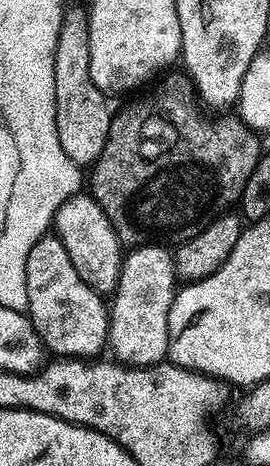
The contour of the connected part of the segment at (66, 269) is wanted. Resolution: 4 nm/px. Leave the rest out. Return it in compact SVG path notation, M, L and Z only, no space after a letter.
M56 233L45 234L31 248L31 256L27 256L27 294L29 296L28 314L33 320L33 327L44 342L46 351L66 358L92 359L101 349L106 349L109 340L109 316L107 302L102 295L94 292L89 285L82 280L79 272L75 272L75 264L71 262L71 256L67 254L67 248L57 237Z

